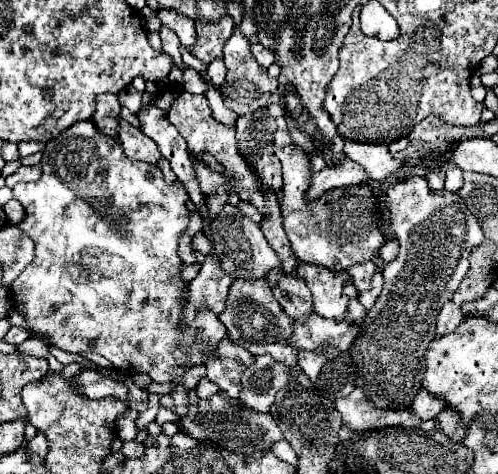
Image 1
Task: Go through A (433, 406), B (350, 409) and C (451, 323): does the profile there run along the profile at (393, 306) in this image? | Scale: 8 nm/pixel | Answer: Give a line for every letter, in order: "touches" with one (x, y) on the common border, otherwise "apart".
A: touches (415, 395)
B: touches (378, 406)
C: touches (438, 315)

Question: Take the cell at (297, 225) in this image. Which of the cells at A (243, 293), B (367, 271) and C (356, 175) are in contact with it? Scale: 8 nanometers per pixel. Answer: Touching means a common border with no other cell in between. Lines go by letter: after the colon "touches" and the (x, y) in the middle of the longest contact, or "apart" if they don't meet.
A: apart
B: touches (358, 263)
C: touches (327, 190)

